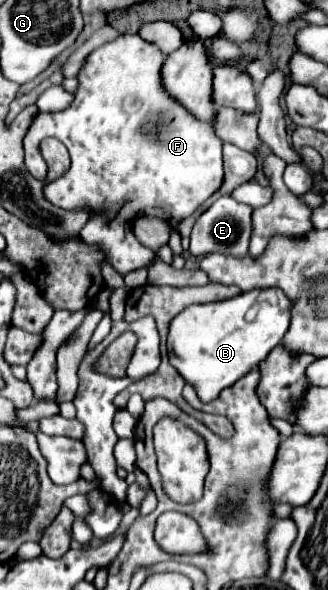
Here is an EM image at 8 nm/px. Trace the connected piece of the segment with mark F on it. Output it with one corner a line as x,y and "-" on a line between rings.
120,34
116,40
112,40
112,42
106,42
104,46
100,46
100,48
96,48
86,60
84,60
84,64
82,64
82,68
80,68
80,72
78,72
78,90
74,92
74,100
72,100
72,104
64,110
64,112
52,112
52,114
36,114
34,116
34,120
32,120
32,124
30,124
30,128
28,128
28,132
26,132
26,136
24,136
24,164
27,170
38,180
45,181
47,174
47,165
40,153
40,142
44,140
44,138
48,138
48,136
54,136
54,138
58,138
66,148
68,148
68,152
70,152
70,160
72,160
72,164
70,164
70,168
68,168
68,172
62,176
62,178
58,178
58,180
54,180
54,182
50,182
50,184
46,184
44,186
44,194
46,194
46,198
52,202
52,204
56,204
56,206
60,206
60,208
90,208
90,210
96,210
96,218
92,218
86,226
84,226
84,230
82,230
82,240
84,242
88,242
88,244
98,244
106,254
108,254
108,264
118,272
118,274
122,274
122,276
126,276
128,272
132,272
132,264
130,264
130,254
132,254
132,222
138,218
138,216
160,216
160,218
166,218
166,220
170,220
172,224
176,224
178,220
182,220
182,218
186,218
186,216
190,216
206,198
210,198
218,188
220,188
220,184
222,184
222,176
224,176
224,170
222,170
222,142
220,142
220,138
216,138
216,134
214,134
214,130
212,130
212,124
202,124
200,120
196,120
196,118
192,118
180,104
176,104
176,102
172,102
172,98
168,98
166,94
164,94
164,90
160,90
160,66
162,66
162,60
164,60
164,54
160,52
160,50
156,50
156,46
152,46
152,44
148,44
148,42
144,42
138,34

